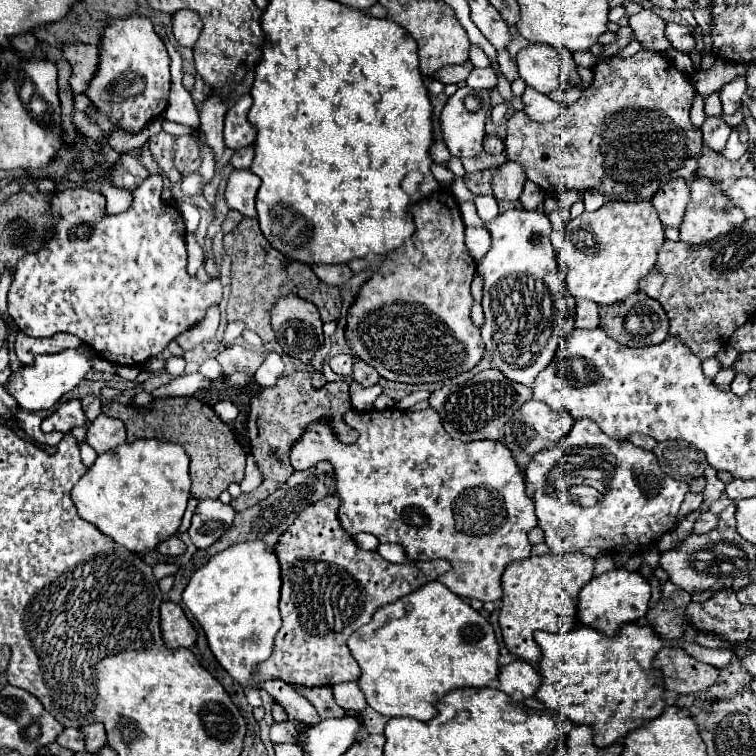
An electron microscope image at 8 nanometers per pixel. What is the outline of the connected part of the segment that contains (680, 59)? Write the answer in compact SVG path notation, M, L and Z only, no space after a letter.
M679 51L675 55L675 67L681 69L681 71L685 71L687 75L693 73L693 61L691 61L691 57L685 55L685 53L679 53Z

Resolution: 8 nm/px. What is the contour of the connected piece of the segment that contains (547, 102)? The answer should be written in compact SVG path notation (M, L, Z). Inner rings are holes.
M527 87L521 95L523 101L523 111L525 115L529 115L529 119L537 121L537 123L549 123L553 121L557 115L563 113L563 105L553 101L549 95L533 91L531 87Z

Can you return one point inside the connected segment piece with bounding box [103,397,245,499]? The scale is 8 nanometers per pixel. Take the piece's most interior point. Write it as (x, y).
(217, 460)

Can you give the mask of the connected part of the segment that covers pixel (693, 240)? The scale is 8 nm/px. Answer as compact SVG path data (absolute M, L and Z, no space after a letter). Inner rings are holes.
M695 179L691 183L691 199L683 215L683 223L679 227L679 241L689 245L703 245L709 243L725 233L729 233L733 227L739 227L745 221L743 211L739 211L731 201L723 195L721 187L717 183L711 183L709 179Z

